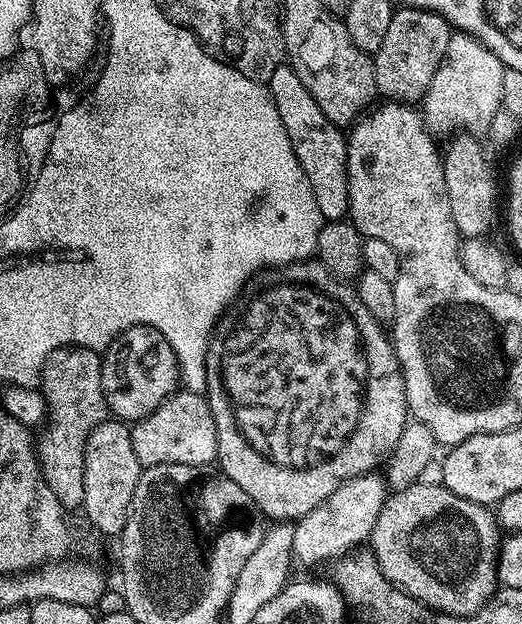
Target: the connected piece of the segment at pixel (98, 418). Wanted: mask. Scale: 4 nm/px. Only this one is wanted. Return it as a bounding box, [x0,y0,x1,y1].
[36,347,109,511]

